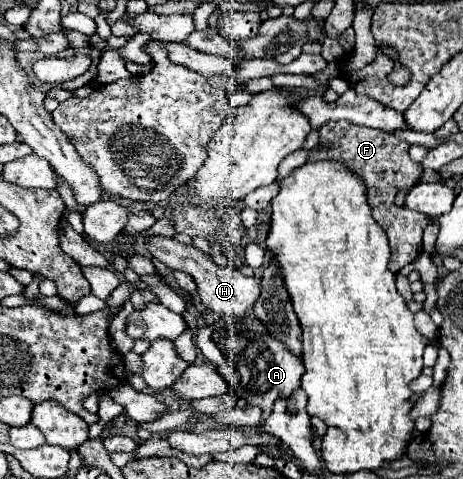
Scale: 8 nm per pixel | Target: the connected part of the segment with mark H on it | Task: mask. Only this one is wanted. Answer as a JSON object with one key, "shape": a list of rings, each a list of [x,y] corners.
{"shape":[[[154,237],[150,243],[148,243],[148,251],[162,263],[166,263],[170,269],[180,269],[188,275],[192,275],[192,279],[196,281],[198,285],[198,293],[200,293],[200,299],[202,303],[218,313],[218,315],[236,315],[236,317],[244,317],[248,315],[260,293],[262,293],[262,279],[258,277],[244,277],[240,271],[236,269],[230,269],[230,267],[220,267],[216,265],[210,257],[206,257],[200,249],[196,247],[188,247],[188,245],[182,245],[178,243],[176,239],[172,237]]]}

